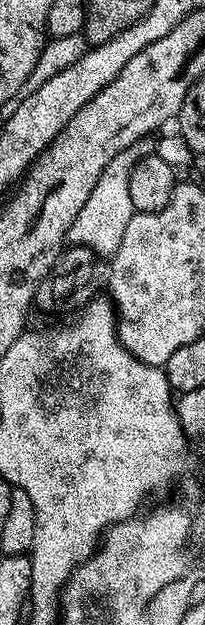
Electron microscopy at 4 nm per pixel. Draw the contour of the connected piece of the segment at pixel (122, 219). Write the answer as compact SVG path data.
M151 137L141 138L130 148L118 152L102 168L102 176L98 176L98 182L94 184L94 190L82 204L82 212L74 216L74 224L70 224L66 239L68 246L85 246L93 250L100 260L111 260L114 252L118 252L118 244L122 244L122 235L126 232L126 224L130 224L133 216L132 201L130 200L130 172L134 164L138 164L140 158L153 153L154 142Z

